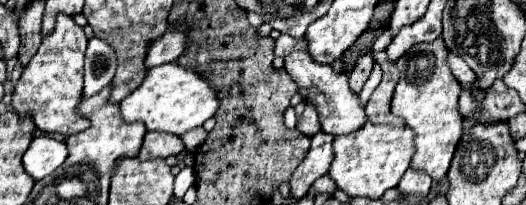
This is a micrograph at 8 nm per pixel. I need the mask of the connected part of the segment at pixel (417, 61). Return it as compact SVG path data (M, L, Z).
M442 38L430 44L416 44L404 56L396 60L400 80L392 98L392 114L404 118L416 134L416 154L412 158L412 168L426 172L434 182L442 182L456 144L462 136L462 116L458 112L460 84L446 66L446 46Z

